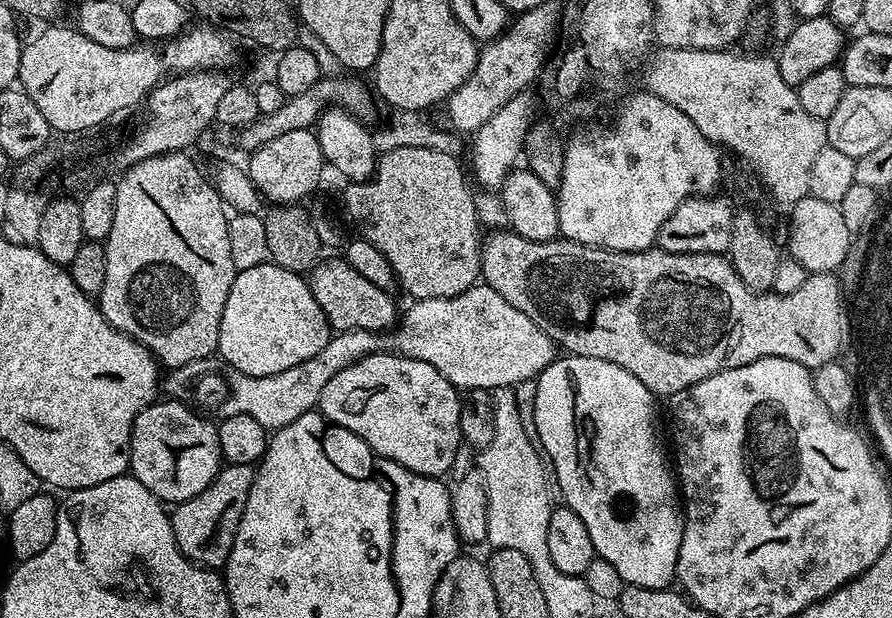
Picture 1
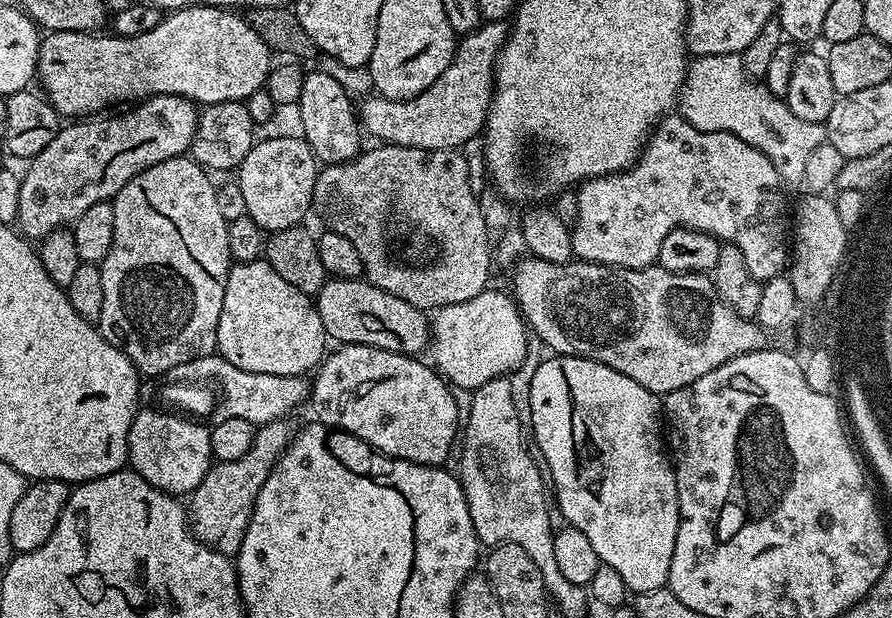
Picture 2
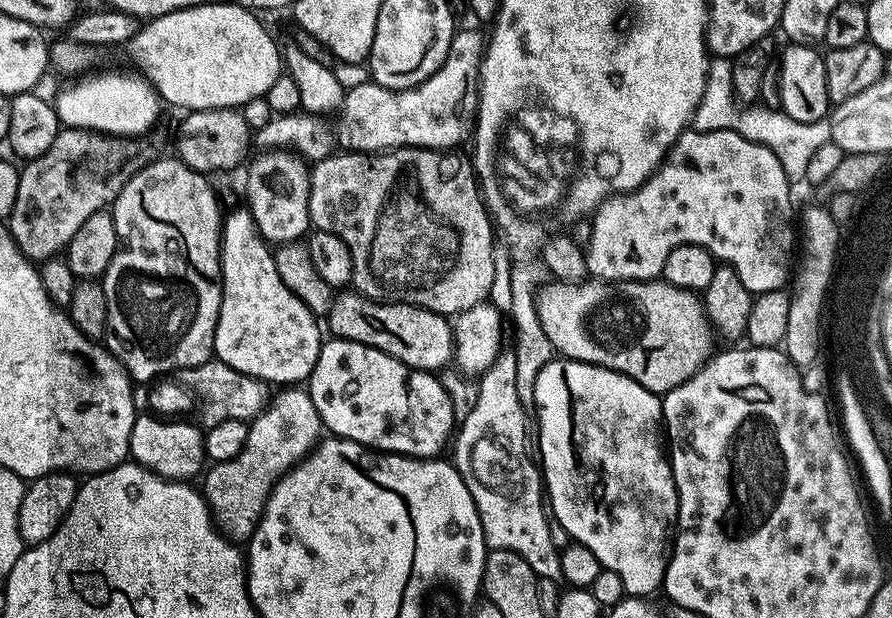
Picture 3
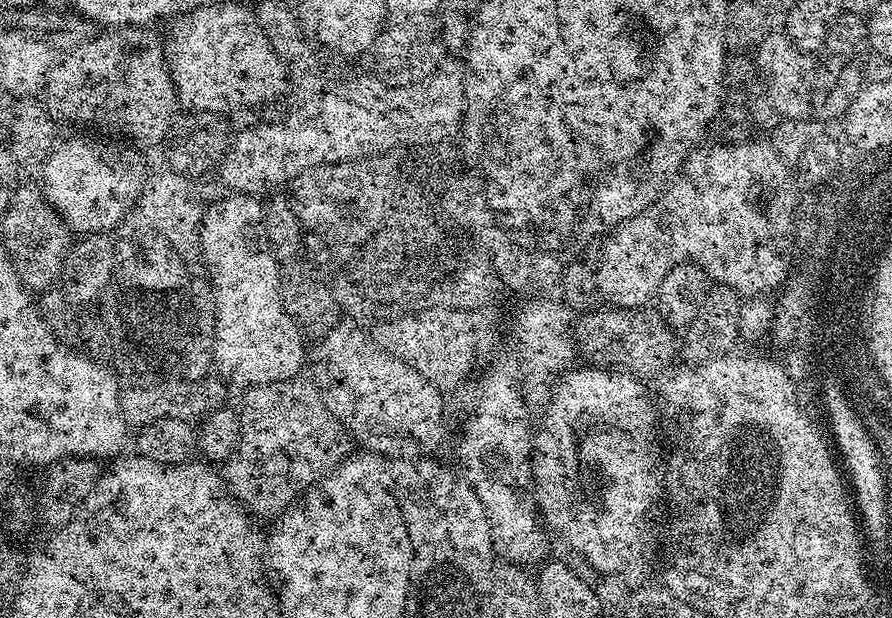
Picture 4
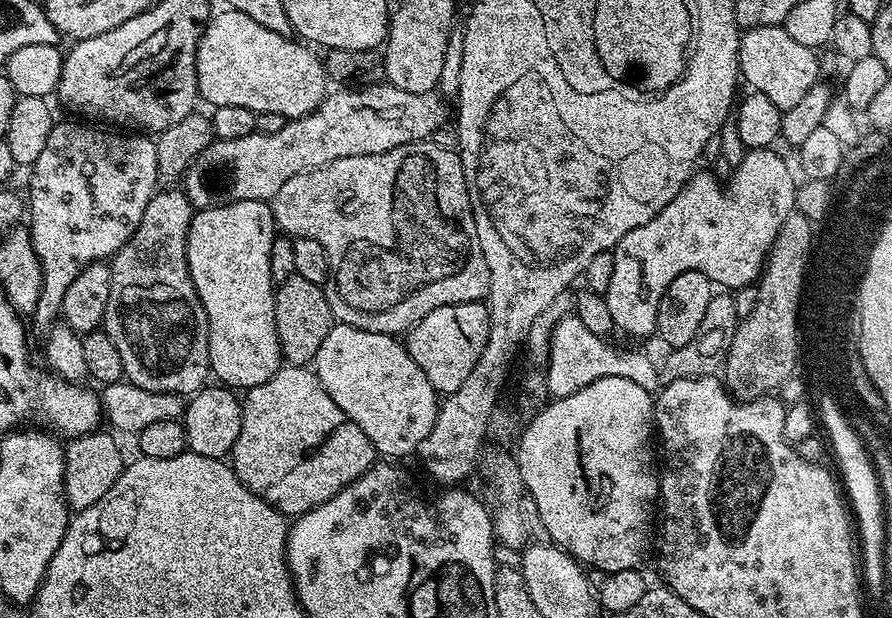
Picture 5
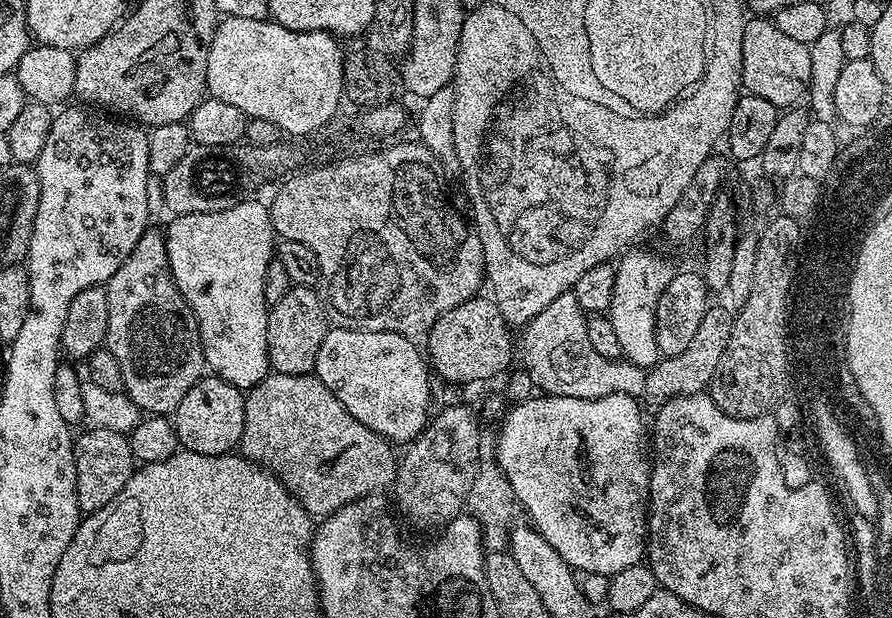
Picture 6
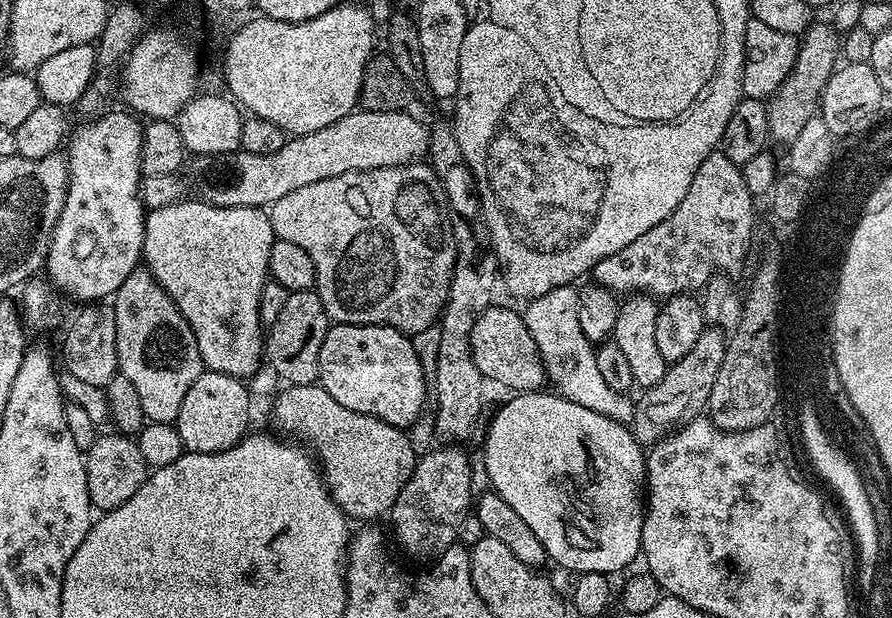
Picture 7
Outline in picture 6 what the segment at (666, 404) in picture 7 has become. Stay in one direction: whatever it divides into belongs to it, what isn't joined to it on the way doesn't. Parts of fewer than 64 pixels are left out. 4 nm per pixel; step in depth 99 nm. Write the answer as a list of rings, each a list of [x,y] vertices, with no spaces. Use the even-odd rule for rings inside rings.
[[[710,306],[706,314],[702,314],[702,323],[698,325],[698,331],[694,333],[690,346],[686,346],[682,354],[665,356],[653,368],[647,369],[645,392],[642,397],[645,405],[659,406],[670,402],[676,396],[693,396],[704,392],[711,385],[718,370],[718,362],[722,362],[722,354],[730,342],[734,319],[733,313],[727,307],[724,308]]]

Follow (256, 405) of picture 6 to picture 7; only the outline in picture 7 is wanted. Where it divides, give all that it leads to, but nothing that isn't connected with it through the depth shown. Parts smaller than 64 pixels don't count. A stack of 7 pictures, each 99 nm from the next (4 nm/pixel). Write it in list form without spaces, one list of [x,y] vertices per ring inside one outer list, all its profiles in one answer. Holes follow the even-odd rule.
[[[319,383],[289,384],[281,389],[272,404],[272,424],[277,428],[275,431],[285,432],[280,434],[295,438],[311,449],[333,502],[353,521],[376,522],[379,516],[387,517],[398,498],[400,488],[414,470],[418,459],[418,451],[416,452],[415,446],[412,445],[409,433],[405,429],[390,426],[370,414],[358,414],[358,410],[346,410],[346,406],[330,398],[330,394],[326,394],[326,390],[321,388]]]

